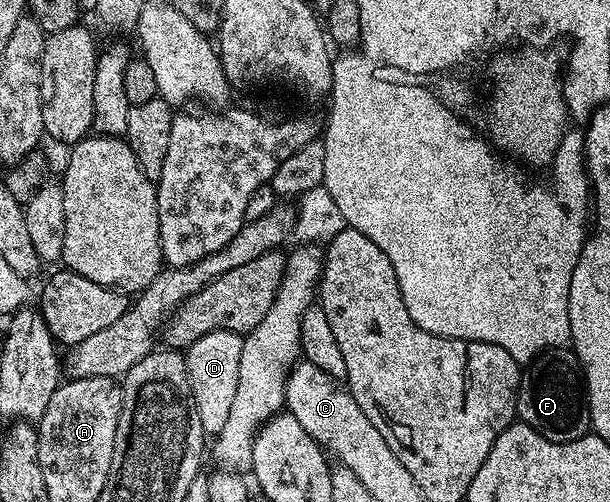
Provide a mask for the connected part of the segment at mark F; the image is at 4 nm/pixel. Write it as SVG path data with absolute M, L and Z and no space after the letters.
M571 348L547 350L521 372L520 386L516 392L516 416L527 428L554 443L566 443L589 436L592 420L588 410L588 387L584 383L584 371L580 368L580 361Z

